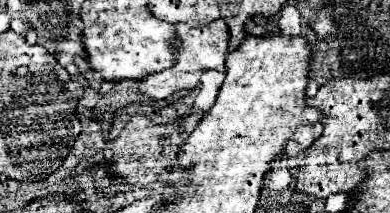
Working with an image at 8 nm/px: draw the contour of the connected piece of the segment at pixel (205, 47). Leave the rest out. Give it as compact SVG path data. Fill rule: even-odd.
M213 19L207 25L189 25L189 23L175 23L175 41L179 41L179 49L175 55L175 65L161 73L147 75L139 81L139 93L151 99L165 99L181 89L193 89L199 83L199 77L207 69L225 71L225 57L229 51L229 31L223 19Z

